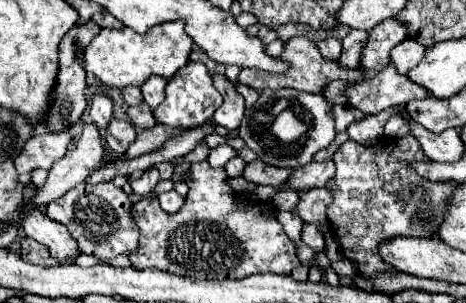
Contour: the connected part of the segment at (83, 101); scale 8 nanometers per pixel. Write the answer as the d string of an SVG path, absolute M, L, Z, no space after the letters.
M87 22L85 26L73 26L65 38L61 40L59 44L59 76L57 76L57 88L55 88L55 94L53 94L53 106L49 110L49 116L47 116L47 122L45 126L51 130L51 132L61 132L61 130L67 130L69 126L73 126L81 116L83 116L83 110L87 106L87 98L85 98L85 68L83 64L75 58L75 42L79 44L79 48L83 50L99 32L101 28L95 24L95 22Z

